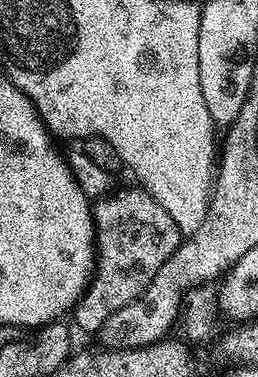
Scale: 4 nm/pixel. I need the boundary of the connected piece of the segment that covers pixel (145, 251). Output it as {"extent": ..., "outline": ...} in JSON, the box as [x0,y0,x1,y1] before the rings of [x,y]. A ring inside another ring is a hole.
{"extent":[71,185,183,335],"outline":[[[140,185],[125,186],[114,189],[103,198],[96,199],[92,203],[93,207],[93,236],[95,239],[95,265],[93,267],[93,277],[89,279],[89,285],[85,287],[85,294],[77,301],[77,305],[71,311],[71,318],[77,321],[77,326],[85,334],[96,335],[115,316],[121,308],[127,308],[137,298],[143,297],[151,280],[167,264],[169,257],[177,251],[177,247],[183,241],[183,232],[163,212],[163,204],[156,202],[146,190]]]}

